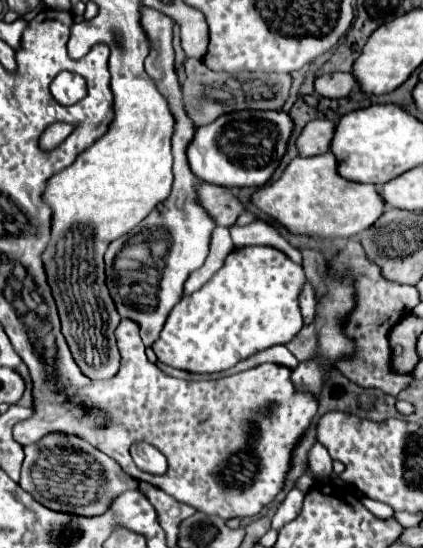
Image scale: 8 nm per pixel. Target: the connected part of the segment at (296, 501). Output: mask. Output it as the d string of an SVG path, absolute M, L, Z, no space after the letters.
M291 489L291 491L287 493L285 501L281 503L279 509L277 509L277 513L275 513L273 519L271 519L271 527L273 527L275 531L279 531L285 523L293 521L293 519L299 515L304 497L305 495L303 495L299 489Z

